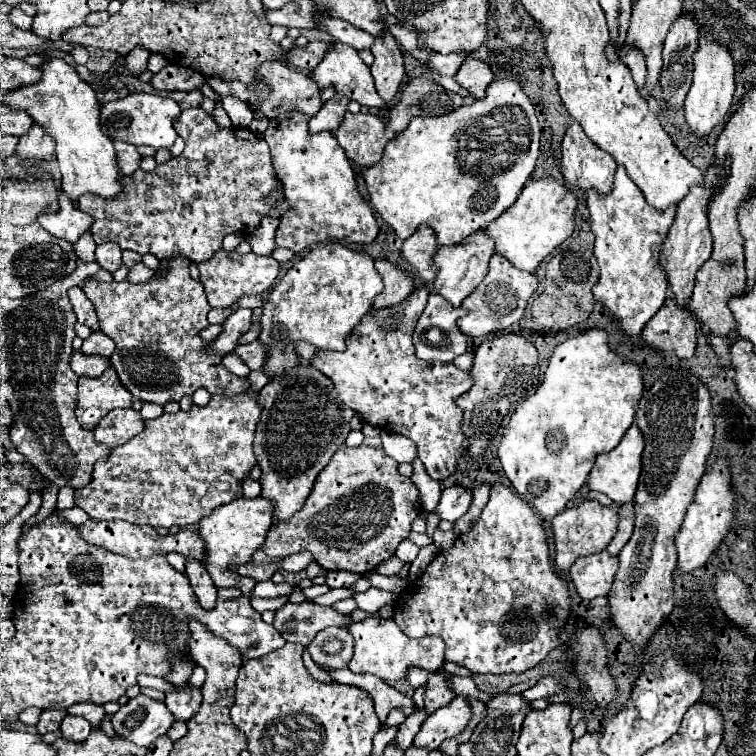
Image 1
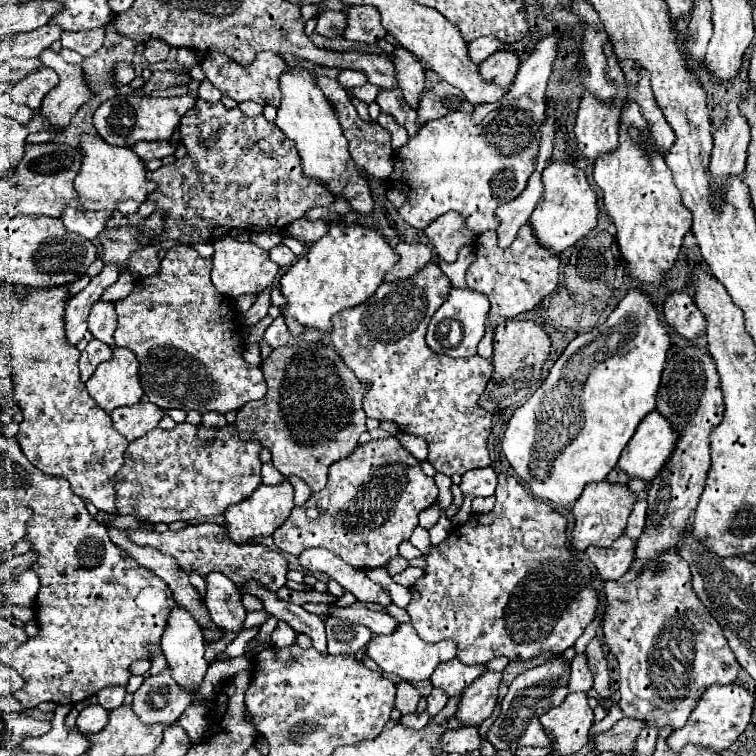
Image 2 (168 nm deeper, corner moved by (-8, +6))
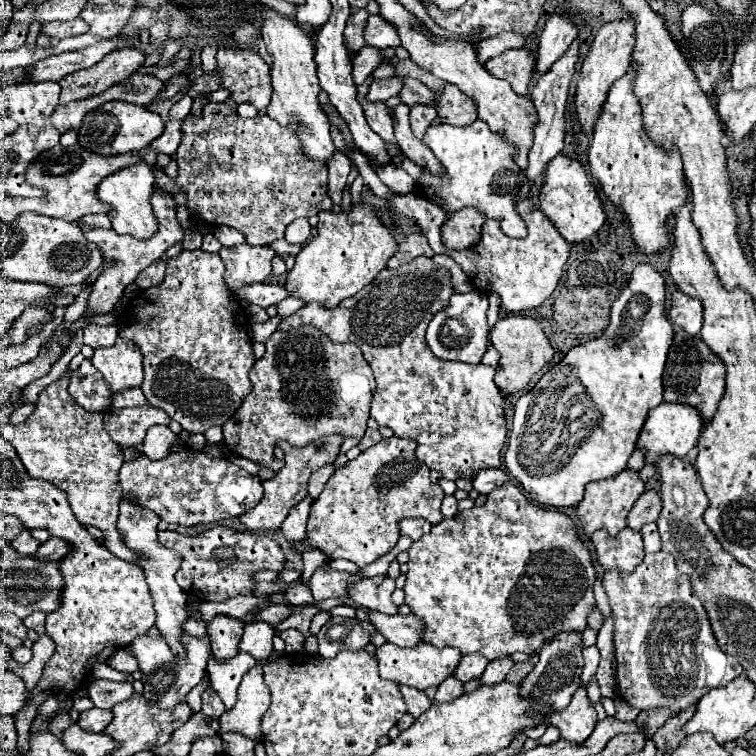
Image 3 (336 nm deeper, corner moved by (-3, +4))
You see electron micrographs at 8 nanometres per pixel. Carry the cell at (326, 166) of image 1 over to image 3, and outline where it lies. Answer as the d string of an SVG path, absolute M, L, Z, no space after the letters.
M263 10L261 20L263 20L261 36L273 58L273 64L271 64L273 96L267 106L267 114L283 126L287 126L291 120L295 120L299 124L299 128L293 134L301 140L303 154L311 160L329 162L335 154L335 144L331 138L329 118L319 104L321 88L317 86L317 66L313 60L313 54L315 54L313 42L291 18L281 16L275 10Z

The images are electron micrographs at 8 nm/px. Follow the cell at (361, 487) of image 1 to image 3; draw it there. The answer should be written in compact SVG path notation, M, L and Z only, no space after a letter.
M383 438L375 446L335 470L321 496L313 502L305 540L291 542L293 550L319 550L329 560L345 558L359 568L391 552L397 544L397 522L401 518L425 518L439 524L443 490L429 480L429 468L415 458L417 442L405 438Z

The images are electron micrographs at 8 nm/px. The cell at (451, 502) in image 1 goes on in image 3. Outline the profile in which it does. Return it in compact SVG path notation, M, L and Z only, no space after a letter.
M489 468L489 470L481 470L475 478L473 478L473 490L477 490L479 494L489 494L493 488L501 486L507 480L507 474L499 468Z

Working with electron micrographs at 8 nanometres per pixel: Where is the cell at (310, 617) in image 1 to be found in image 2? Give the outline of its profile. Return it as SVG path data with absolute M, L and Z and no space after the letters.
M356 602L348 608L338 608L332 606L332 616L342 616L348 618L354 624L362 624L370 628L374 634L392 634L400 624L396 618L392 618L384 606L380 604L364 604Z

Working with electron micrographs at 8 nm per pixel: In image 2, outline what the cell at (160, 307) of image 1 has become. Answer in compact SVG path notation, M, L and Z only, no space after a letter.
M186 244L174 246L162 260L160 272L156 276L136 282L136 296L128 296L126 300L116 302L116 346L130 348L138 356L144 394L162 410L180 408L186 412L198 410L200 414L214 410L226 414L232 410L240 410L242 404L266 396L266 382L260 368L250 366L242 356L244 338L240 336L232 300L222 296L220 292L216 294L216 288L210 280L210 270L212 258L202 258L192 246Z

